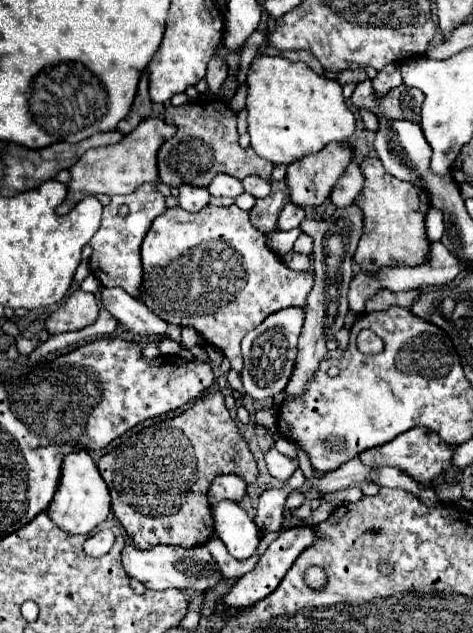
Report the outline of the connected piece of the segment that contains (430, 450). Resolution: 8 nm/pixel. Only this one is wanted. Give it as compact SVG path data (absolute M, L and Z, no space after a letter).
M413 427L413 429L405 431L405 435L397 435L397 439L385 443L381 447L363 451L359 455L359 459L367 467L385 467L385 465L397 467L397 469L405 471L407 475L411 475L423 487L429 487L433 477L443 473L451 465L451 457L453 457L453 447L449 447L435 431L429 431L425 427Z

